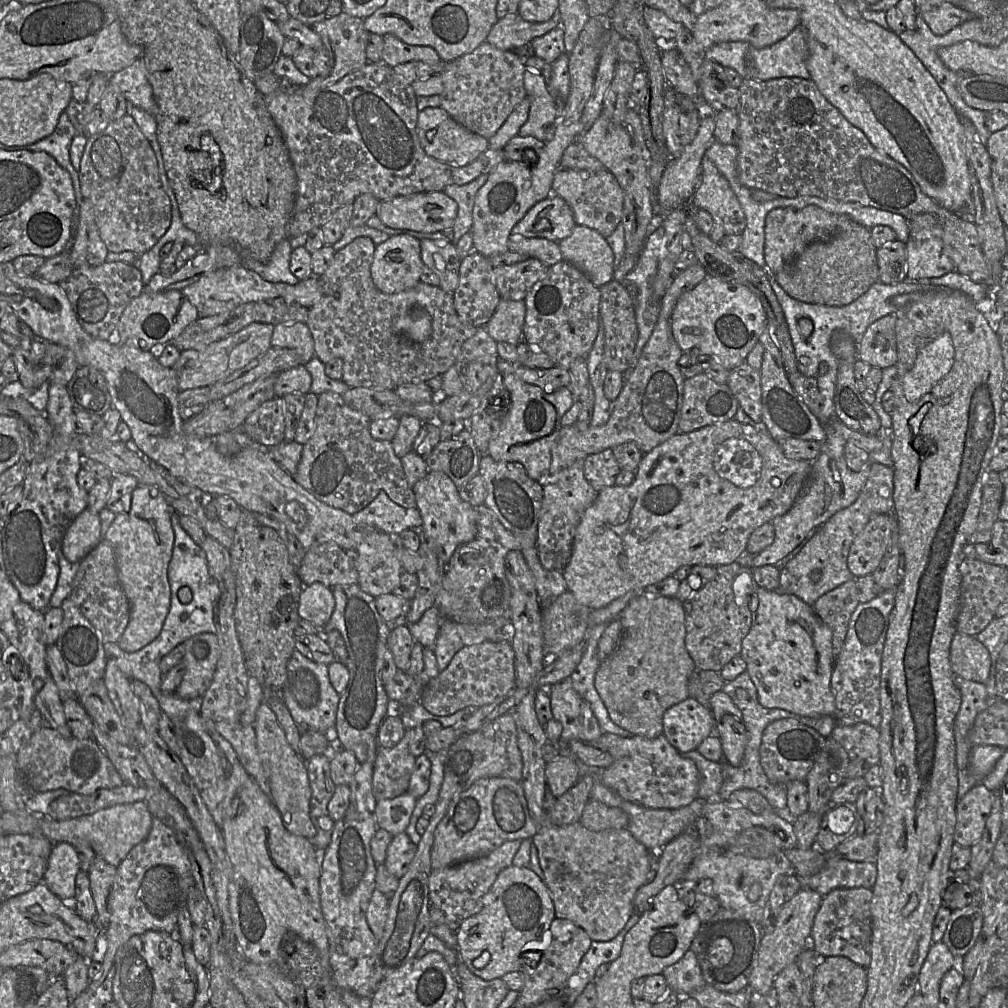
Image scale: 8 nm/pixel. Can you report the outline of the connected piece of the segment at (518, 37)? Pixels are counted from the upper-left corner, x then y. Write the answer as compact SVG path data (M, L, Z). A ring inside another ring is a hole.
M557 12L553 17L543 23L531 23L523 20L521 16L509 14L493 25L486 43L503 51L530 47L530 42L541 37L560 25L560 15Z

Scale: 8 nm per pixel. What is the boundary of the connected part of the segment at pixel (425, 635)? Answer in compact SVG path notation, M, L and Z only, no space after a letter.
M433 606L427 609L421 619L416 623L406 622L405 613L402 613L391 626L391 630L397 625L406 625L414 639L419 642L423 648L428 648L434 652L436 639L444 618L437 607Z

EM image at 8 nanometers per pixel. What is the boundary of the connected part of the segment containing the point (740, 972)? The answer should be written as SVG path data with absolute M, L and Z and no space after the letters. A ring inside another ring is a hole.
M723 907L710 920L701 923L690 949L696 955L705 982L726 993L745 990L757 962L762 935L760 924Z

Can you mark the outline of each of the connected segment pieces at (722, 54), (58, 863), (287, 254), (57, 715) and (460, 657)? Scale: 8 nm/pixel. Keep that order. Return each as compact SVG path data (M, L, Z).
M802 25L797 26L786 37L769 47L758 49L747 42L734 41L714 44L703 51L704 58L715 61L724 68L734 69L743 79L758 81L782 77L810 79L810 73L806 67L808 55L807 33Z
M54 843L43 876L43 883L65 902L72 902L75 896L75 879L80 871L80 861L73 845Z
M302 234L296 238L281 240L265 263L252 258L246 252L240 252L242 265L268 282L296 285L300 280L290 270L291 253L292 249L304 247L306 239L307 234Z
M48 676L42 688L37 691L34 702L43 717L44 724L57 730L65 737L71 736L63 713L62 699L51 676Z
M484 641L460 650L448 667L423 687L419 703L436 716L449 716L464 708L478 708L508 693L516 682L515 653L511 641Z

